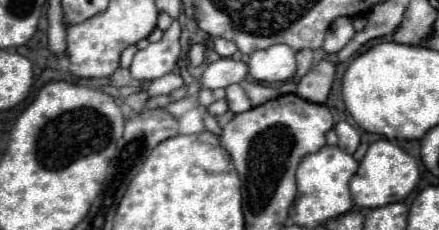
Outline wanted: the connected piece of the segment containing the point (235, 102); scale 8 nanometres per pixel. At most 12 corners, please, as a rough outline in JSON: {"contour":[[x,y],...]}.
{"contour":[[240,85],[226,89],[230,111],[244,113],[252,107]]}

